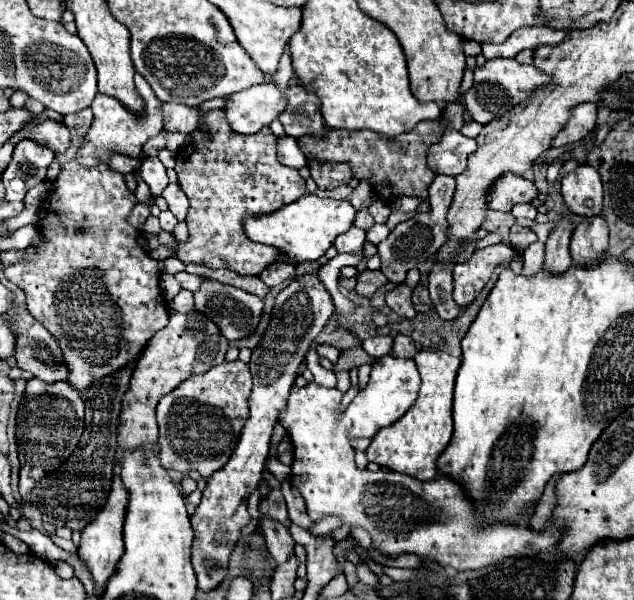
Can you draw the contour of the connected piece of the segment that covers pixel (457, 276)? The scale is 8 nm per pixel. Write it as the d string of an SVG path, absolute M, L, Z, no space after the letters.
M490 245L484 249L478 249L466 265L456 265L454 267L454 301L458 307L468 307L474 303L478 293L486 287L490 281L494 269L498 265L506 267L510 261L520 261L522 255L508 245Z

